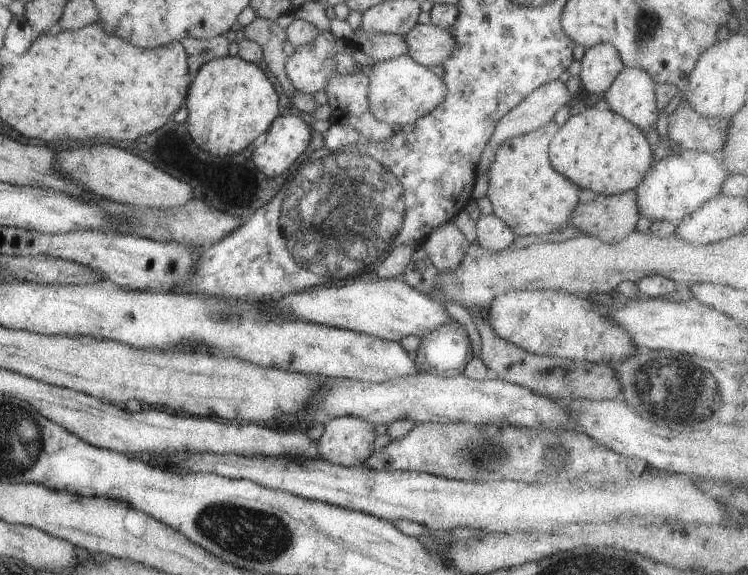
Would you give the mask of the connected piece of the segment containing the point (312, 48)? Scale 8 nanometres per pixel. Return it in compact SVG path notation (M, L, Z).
M322 31L314 42L295 49L296 52L286 62L286 73L296 91L304 94L314 95L324 90L326 82L338 74L358 74L362 70L362 66L353 59L357 46L348 39L338 39L330 32Z

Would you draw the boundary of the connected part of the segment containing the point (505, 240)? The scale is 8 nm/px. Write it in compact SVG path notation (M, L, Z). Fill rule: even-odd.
M494 214L482 215L476 221L476 231L478 243L495 252L509 249L514 238L516 238L510 226L507 226L506 222L503 222Z

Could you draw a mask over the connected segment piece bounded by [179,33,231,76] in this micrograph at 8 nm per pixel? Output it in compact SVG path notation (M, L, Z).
M226 33L207 40L187 37L179 42L186 48L187 64L193 76L206 62L228 55L231 44Z

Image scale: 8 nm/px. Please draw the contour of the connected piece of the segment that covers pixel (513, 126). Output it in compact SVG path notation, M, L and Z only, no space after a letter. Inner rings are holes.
M559 79L544 84L537 90L534 90L534 92L532 92L528 98L524 98L516 108L504 114L502 119L494 126L493 134L490 136L490 140L488 140L488 144L486 144L486 148L484 148L484 152L482 152L482 157L478 162L475 174L479 176L488 173L488 168L490 168L496 150L500 148L500 144L504 144L504 142L510 138L516 138L516 136L522 136L528 134L528 132L538 130L539 127L546 126L548 122L553 121L556 112L571 99L572 96L566 84Z

